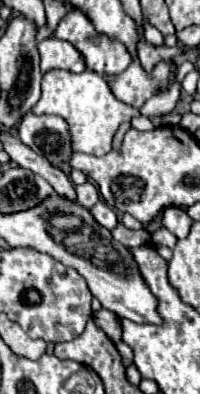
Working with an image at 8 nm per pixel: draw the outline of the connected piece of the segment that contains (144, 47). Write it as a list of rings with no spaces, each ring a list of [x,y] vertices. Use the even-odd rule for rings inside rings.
[[[142,34],[142,42],[138,42],[138,58],[140,58],[144,70],[152,70],[156,62],[160,62],[160,60],[168,60],[168,58],[172,58],[172,56],[182,53],[183,50],[178,46],[164,46],[164,48],[154,46],[154,44],[146,42],[144,34]]]

